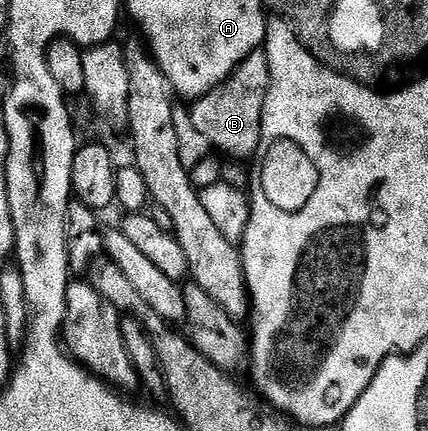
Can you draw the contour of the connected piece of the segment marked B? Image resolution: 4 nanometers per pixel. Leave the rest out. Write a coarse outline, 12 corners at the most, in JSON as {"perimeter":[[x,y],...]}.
{"perimeter":[[250,53],[195,100],[192,127],[244,161],[262,137],[270,61]]}

